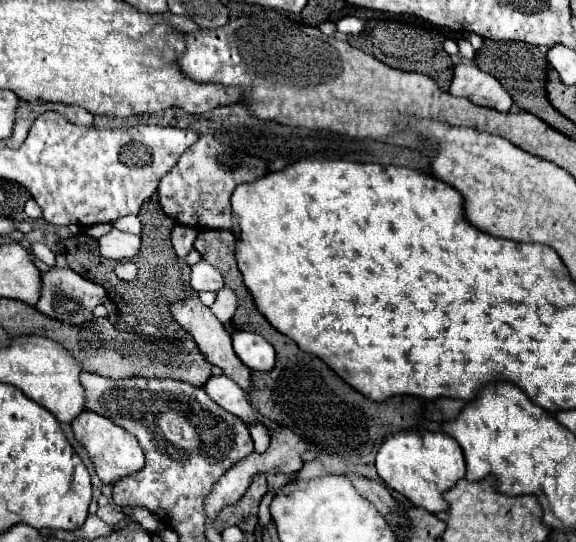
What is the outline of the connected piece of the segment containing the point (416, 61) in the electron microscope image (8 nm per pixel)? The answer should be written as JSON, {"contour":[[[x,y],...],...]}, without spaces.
{"contour":[[[378,21],[372,27],[368,27],[366,31],[362,31],[360,35],[350,35],[348,43],[352,47],[362,49],[364,53],[370,53],[372,57],[376,57],[378,61],[402,69],[402,71],[418,71],[418,73],[426,73],[428,77],[432,77],[438,87],[442,91],[448,91],[450,81],[452,81],[452,59],[450,55],[442,49],[442,41],[446,37],[442,35],[442,31],[436,29],[428,29],[428,27],[412,27],[408,23],[398,23],[398,21]]]}

